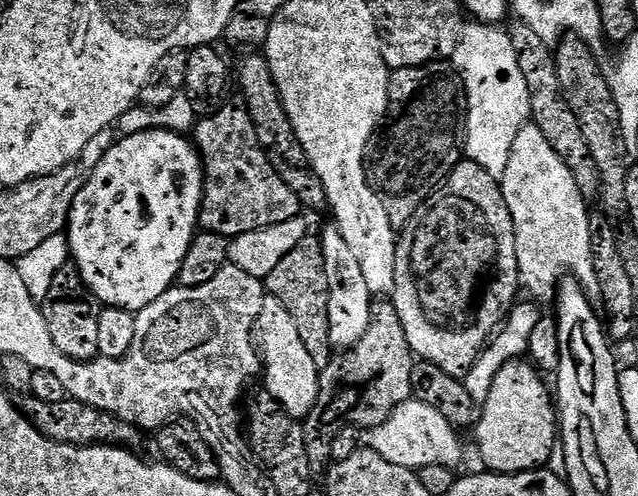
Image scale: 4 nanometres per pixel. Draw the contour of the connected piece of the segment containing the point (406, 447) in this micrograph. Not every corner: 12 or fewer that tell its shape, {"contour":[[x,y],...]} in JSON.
{"contour":[[414,397],[370,428],[370,450],[402,467],[455,467],[456,428]]}

